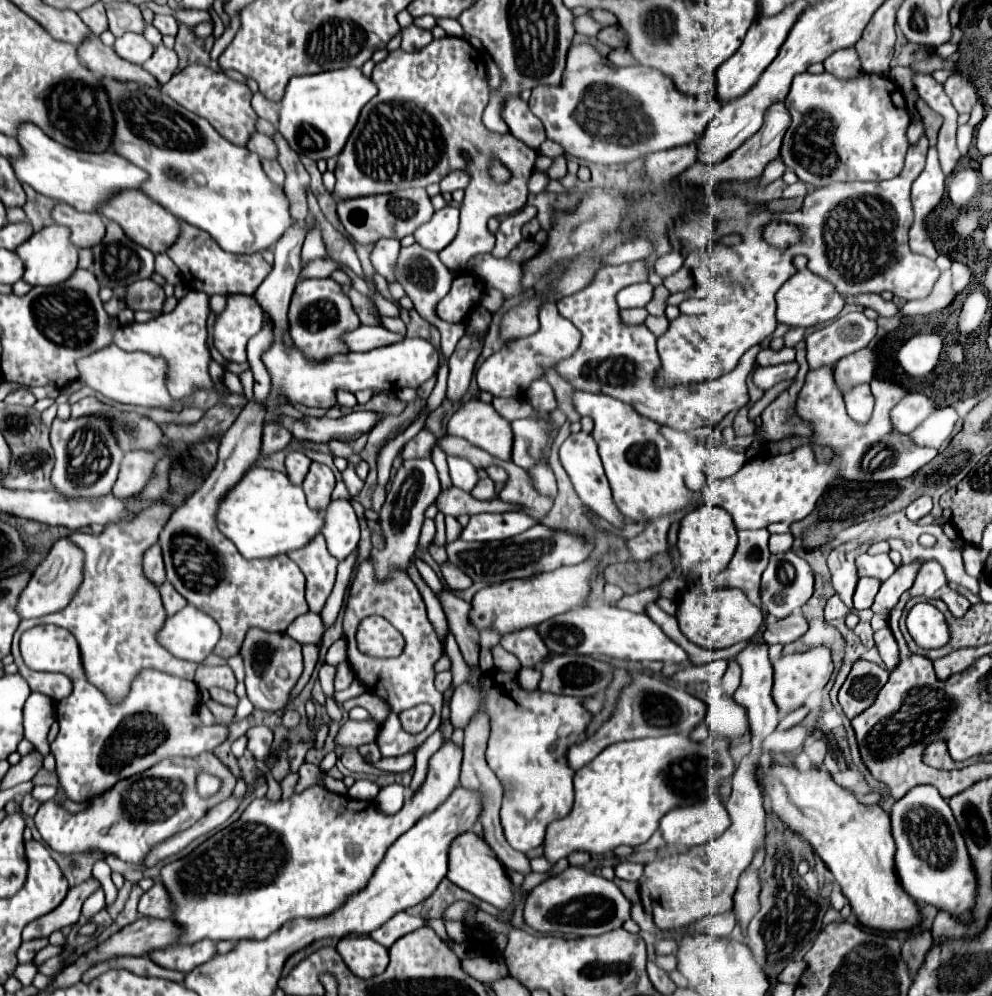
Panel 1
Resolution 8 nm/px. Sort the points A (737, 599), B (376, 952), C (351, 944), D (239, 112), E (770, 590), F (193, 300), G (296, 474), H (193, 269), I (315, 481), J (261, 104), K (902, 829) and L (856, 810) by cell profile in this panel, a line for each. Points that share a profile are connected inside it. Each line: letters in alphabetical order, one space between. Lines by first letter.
A
B C
D
E
F
G
H
I
J
K
L

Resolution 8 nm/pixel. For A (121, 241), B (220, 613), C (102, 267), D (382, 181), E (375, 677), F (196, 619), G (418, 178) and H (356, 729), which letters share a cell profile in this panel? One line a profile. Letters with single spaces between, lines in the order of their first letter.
A C
B
D G
E
F
H

